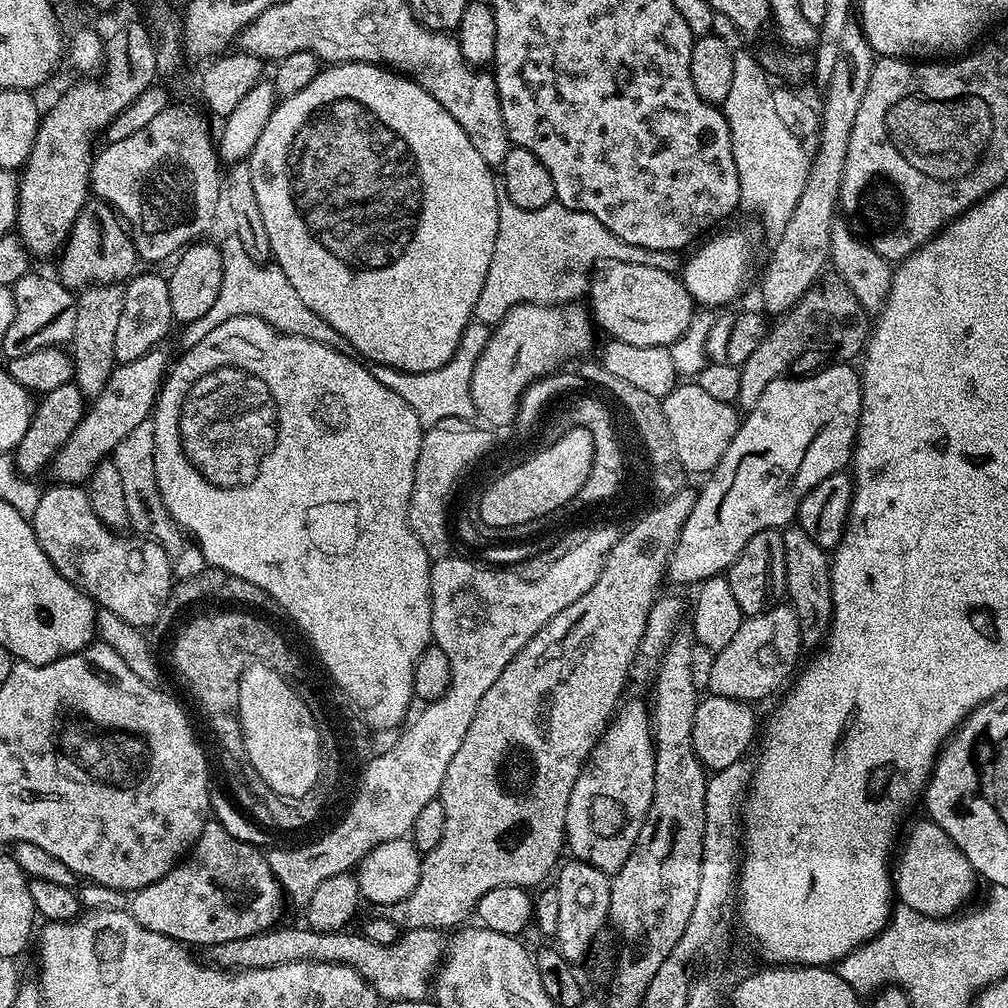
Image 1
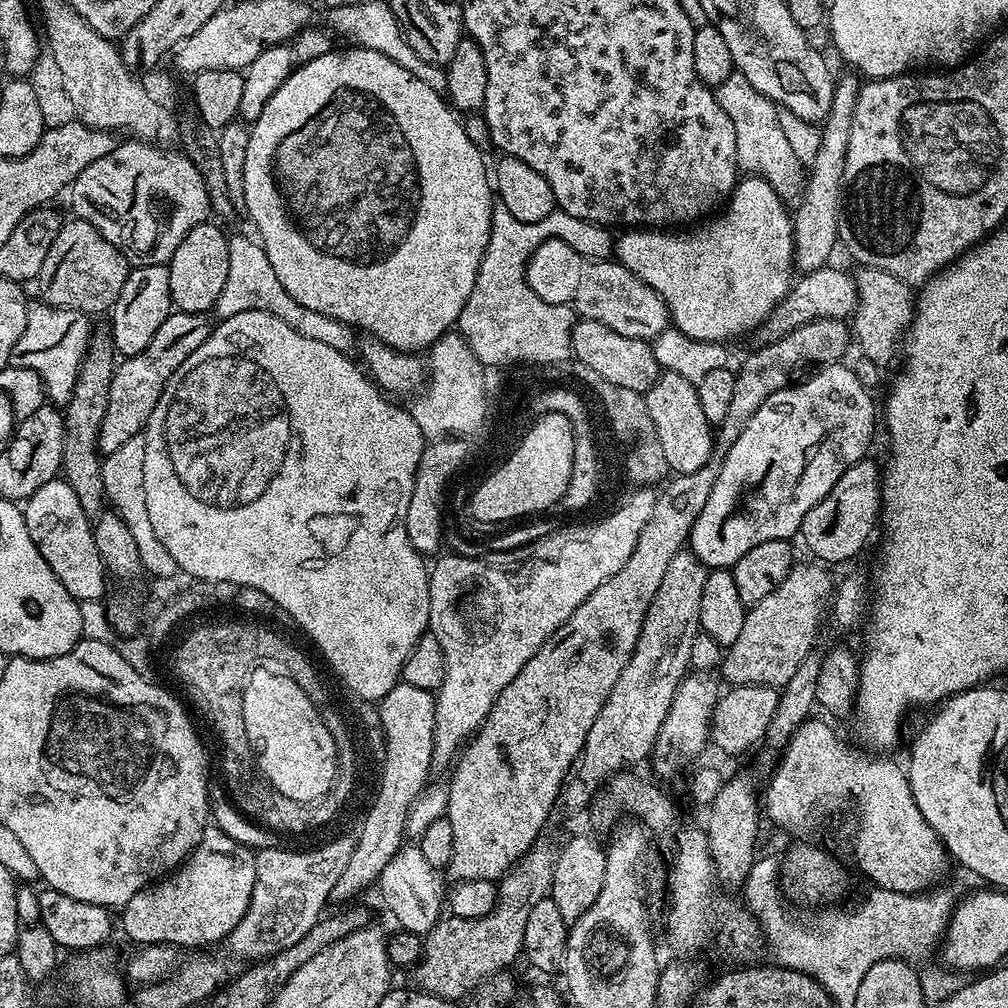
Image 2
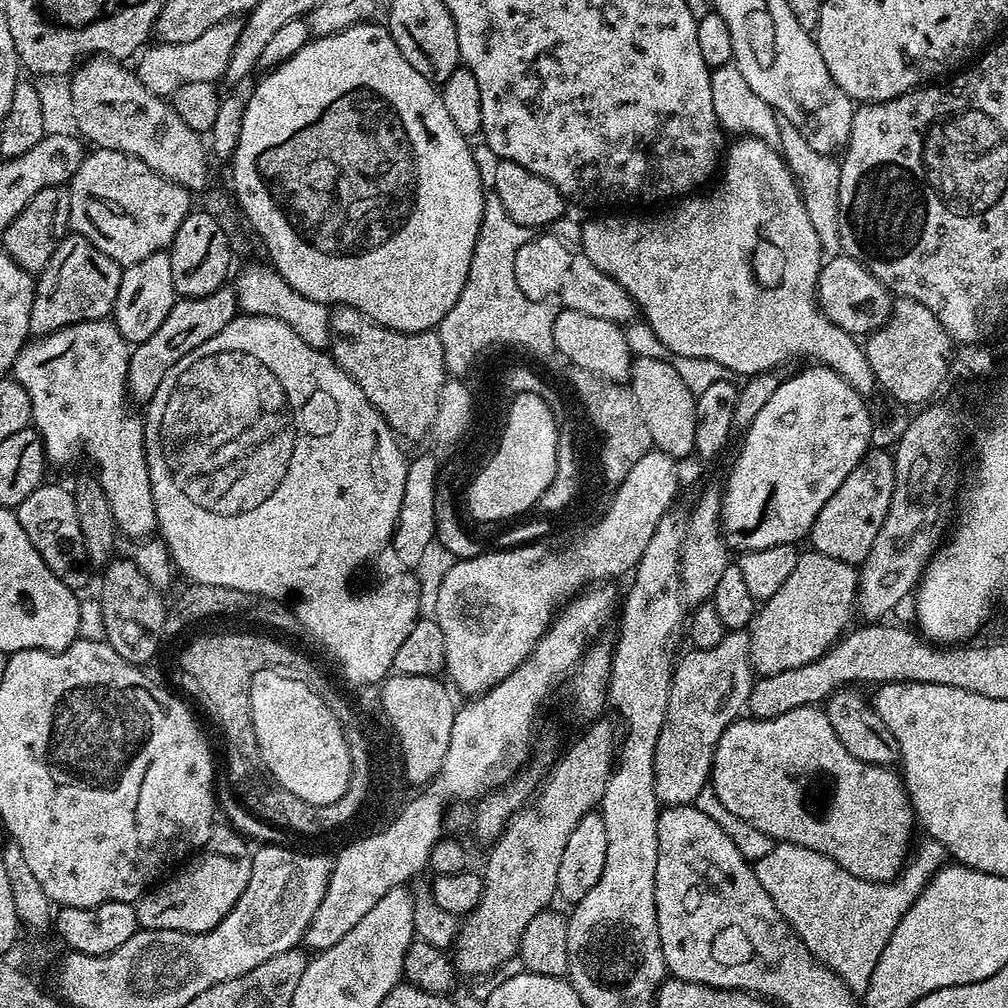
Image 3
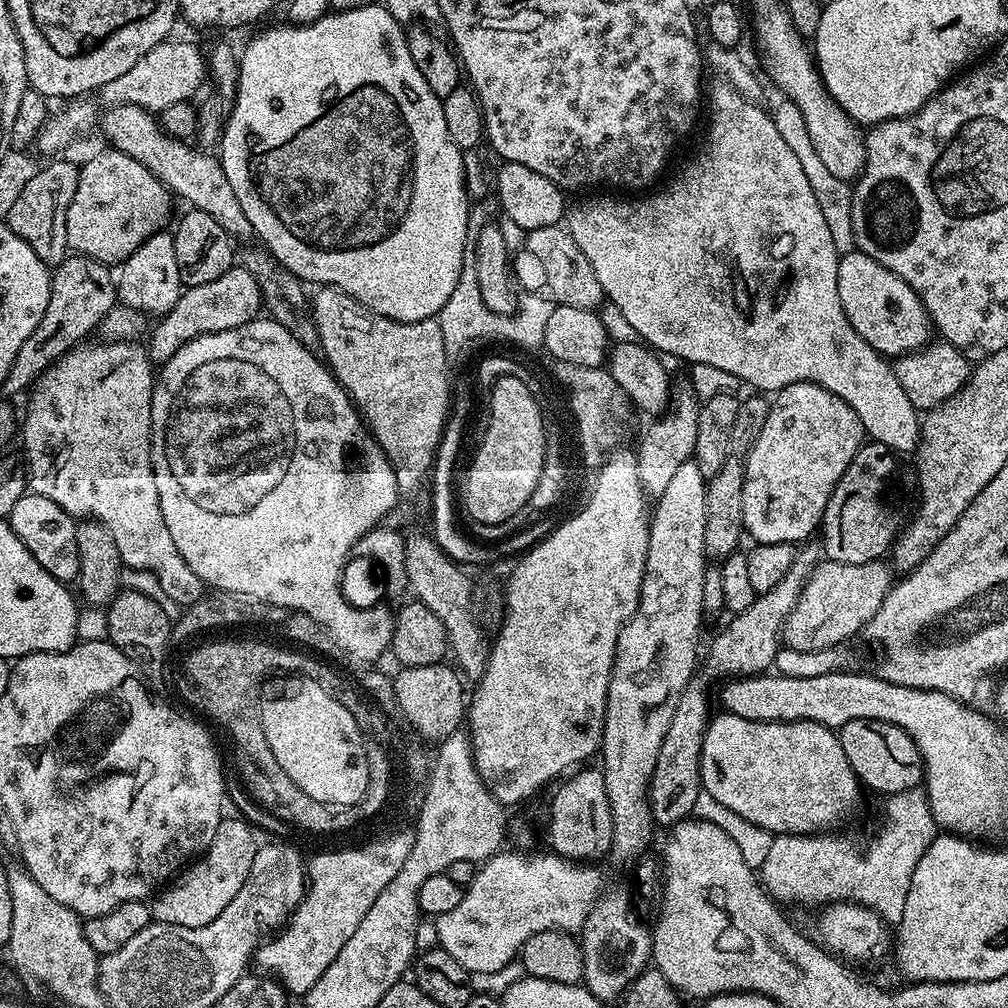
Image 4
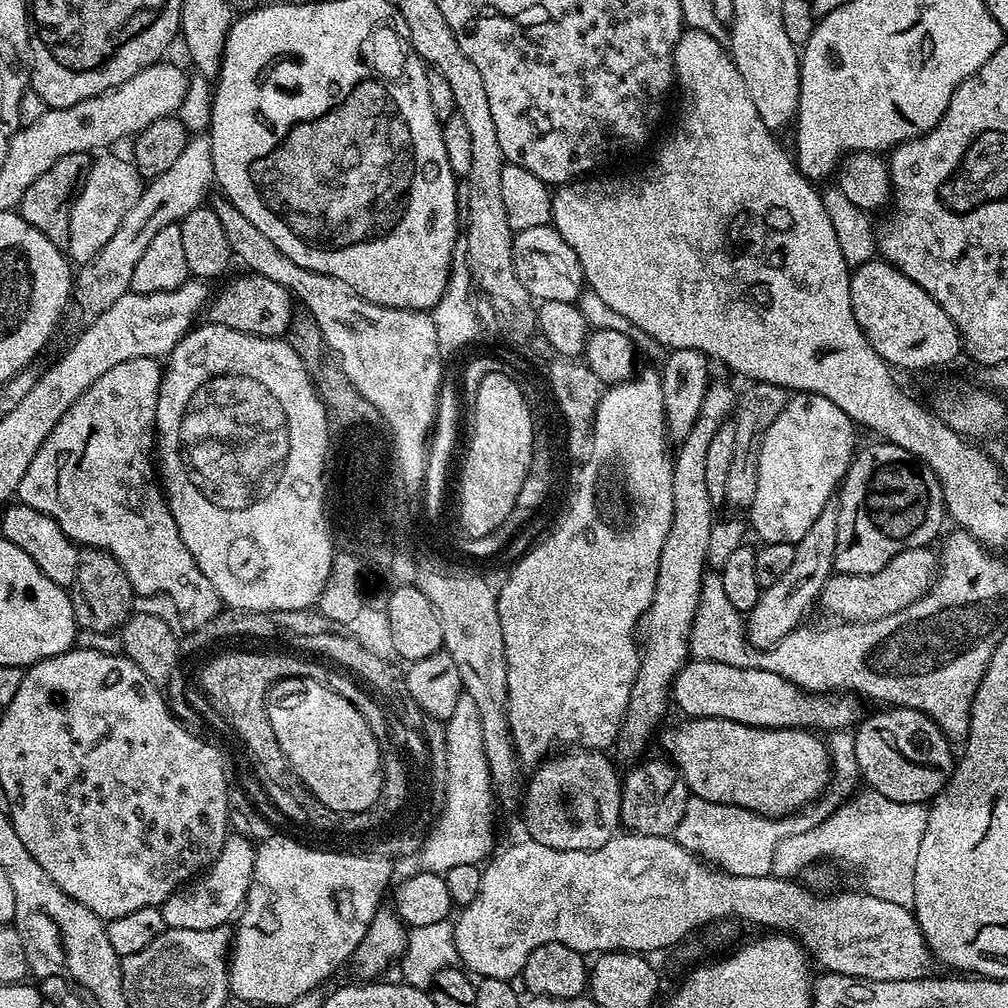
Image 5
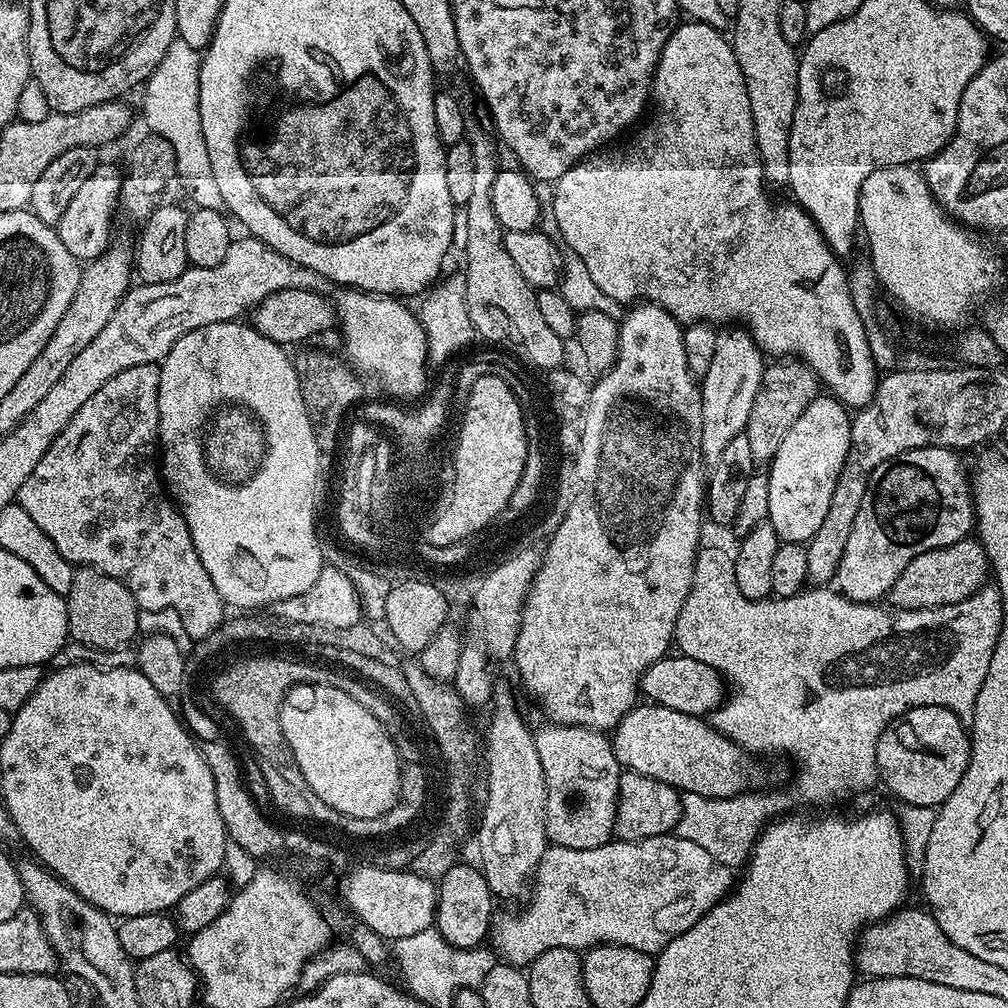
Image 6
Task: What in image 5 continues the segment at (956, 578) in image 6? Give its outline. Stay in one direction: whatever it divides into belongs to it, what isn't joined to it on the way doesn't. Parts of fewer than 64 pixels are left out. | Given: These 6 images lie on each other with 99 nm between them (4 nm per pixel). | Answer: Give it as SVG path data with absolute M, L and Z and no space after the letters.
M931 547L907 548L902 554L894 554L882 570L874 574L834 574L820 591L819 607L829 612L829 617L840 622L859 622L862 620L881 620L890 614L906 610L918 598L922 598L932 587L938 575L938 556Z

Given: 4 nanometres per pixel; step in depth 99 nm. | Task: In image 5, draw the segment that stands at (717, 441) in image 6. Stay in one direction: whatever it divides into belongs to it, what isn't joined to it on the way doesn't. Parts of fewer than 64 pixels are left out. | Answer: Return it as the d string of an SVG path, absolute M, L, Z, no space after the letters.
M713 379L706 390L706 398L702 398L702 410L686 438L679 441L677 451L674 456L672 473L674 474L674 514L672 515L672 525L670 534L666 538L666 546L662 546L662 558L658 566L658 578L656 579L656 589L654 598L646 610L646 614L640 620L638 629L638 647L640 650L640 665L638 666L638 678L634 682L634 690L630 690L630 702L626 706L624 721L620 727L620 733L614 745L615 751L620 751L620 756L624 760L635 761L645 755L644 747L652 740L652 735L656 732L656 727L664 720L664 715L670 709L670 697L672 694L672 683L674 678L684 668L690 659L690 649L688 639L692 633L692 623L698 610L700 601L700 587L704 581L706 571L706 546L710 546L710 530L714 523L714 505L710 502L710 494L706 490L706 450L710 447L710 442L714 434L733 415L736 407L737 389L732 389L730 385L723 384L722 381Z

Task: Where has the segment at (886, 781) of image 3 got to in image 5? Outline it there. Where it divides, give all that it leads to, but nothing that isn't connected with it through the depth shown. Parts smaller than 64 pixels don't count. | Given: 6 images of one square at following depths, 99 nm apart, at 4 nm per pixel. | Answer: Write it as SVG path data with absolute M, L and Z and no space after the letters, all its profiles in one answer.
M688 718L683 722L665 734L664 748L686 778L692 796L779 818L819 800L830 783L830 748L815 731L755 728L722 718Z

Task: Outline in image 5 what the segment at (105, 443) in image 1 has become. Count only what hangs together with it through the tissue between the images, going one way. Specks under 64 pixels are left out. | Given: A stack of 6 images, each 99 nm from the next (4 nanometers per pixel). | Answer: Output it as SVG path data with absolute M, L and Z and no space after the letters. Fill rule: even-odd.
M243 274L232 280L220 293L213 295L206 305L207 323L226 326L230 330L245 332L251 336L283 337L294 315L294 297L278 282L255 274ZM208 312L208 316L207 316Z

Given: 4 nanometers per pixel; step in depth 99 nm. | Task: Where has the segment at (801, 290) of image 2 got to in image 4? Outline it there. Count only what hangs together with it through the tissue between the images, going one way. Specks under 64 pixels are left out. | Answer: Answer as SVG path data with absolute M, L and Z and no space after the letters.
M853 250L840 256L838 266L838 298L850 326L874 346L885 358L899 358L917 352L933 339L934 325L922 306L920 295L898 274L886 270L870 254Z

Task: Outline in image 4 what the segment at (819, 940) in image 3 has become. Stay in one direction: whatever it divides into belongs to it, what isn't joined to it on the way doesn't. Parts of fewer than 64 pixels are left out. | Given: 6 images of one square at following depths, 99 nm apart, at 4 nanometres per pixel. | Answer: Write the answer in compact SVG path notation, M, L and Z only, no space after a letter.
M923 787L902 790L889 795L883 802L884 821L865 848L859 848L848 836L836 836L840 834L773 835L766 862L762 862L758 870L768 895L785 905L860 904L877 912L885 924L899 924L914 866L918 866L922 854L926 854L930 842L938 834L938 826L930 814Z

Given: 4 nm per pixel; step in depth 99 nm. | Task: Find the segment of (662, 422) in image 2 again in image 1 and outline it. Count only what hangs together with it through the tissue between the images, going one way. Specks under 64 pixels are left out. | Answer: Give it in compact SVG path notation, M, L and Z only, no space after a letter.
M694 382L677 383L675 390L663 397L662 403L666 426L670 426L670 438L685 473L711 473L718 466L722 454L726 454L726 446L730 446L734 434L741 426L742 416L737 405L718 402L718 398L706 394L706 390Z

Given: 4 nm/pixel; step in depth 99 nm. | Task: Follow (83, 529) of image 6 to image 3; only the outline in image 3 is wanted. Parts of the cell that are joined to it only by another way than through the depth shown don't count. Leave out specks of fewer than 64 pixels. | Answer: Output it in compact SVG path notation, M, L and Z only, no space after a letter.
M111 319L87 320L67 324L62 330L25 344L18 358L12 363L11 375L26 390L26 394L30 394L32 424L44 439L47 463L64 468L67 464L74 463L79 458L80 451L84 451L100 467L98 479L102 490L106 490L106 498L110 502L117 529L123 535L125 532L128 536L148 538L157 531L156 511L144 449L144 421L139 415L131 416L128 413L129 401L126 397L129 355L130 345L122 338Z

